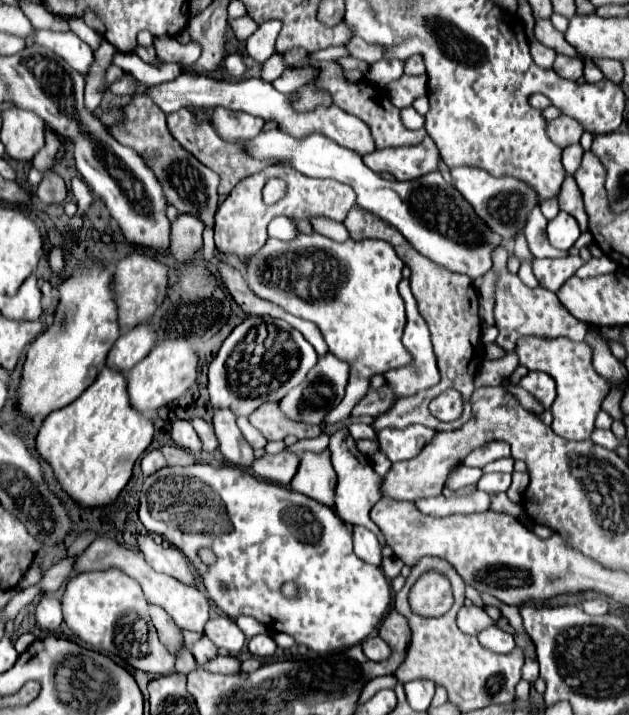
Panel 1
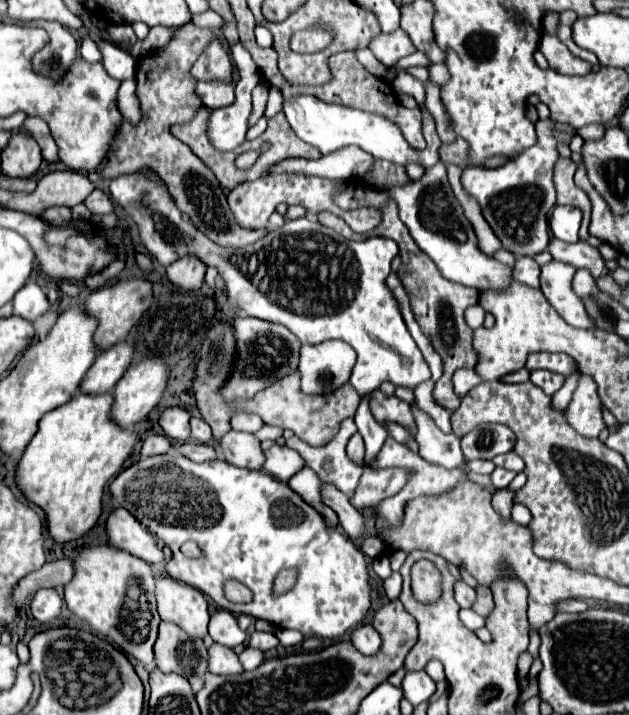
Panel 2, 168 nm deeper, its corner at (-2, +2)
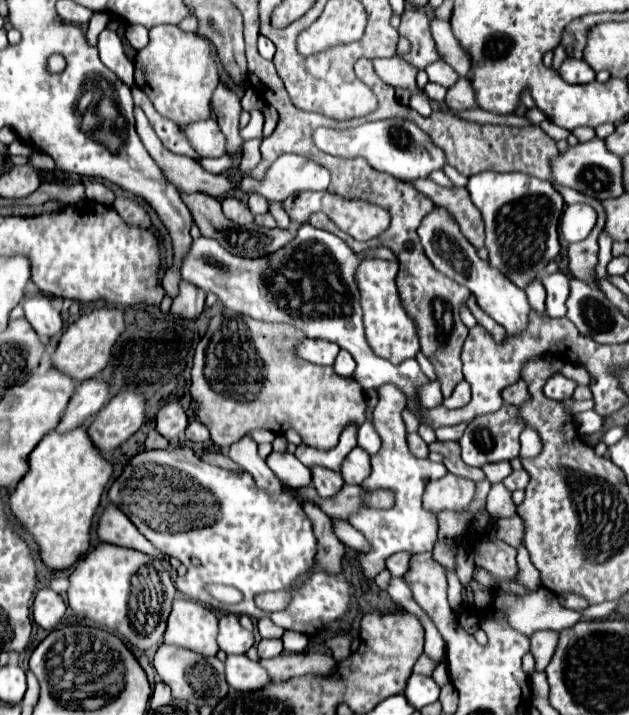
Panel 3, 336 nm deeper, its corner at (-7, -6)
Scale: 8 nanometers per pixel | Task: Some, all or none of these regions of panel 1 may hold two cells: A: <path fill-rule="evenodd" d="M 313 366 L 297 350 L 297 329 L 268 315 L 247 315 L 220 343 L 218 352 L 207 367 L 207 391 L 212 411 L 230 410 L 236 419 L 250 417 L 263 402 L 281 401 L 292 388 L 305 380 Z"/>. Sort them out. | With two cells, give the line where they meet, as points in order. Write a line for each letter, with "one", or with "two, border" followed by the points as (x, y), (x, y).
A: one

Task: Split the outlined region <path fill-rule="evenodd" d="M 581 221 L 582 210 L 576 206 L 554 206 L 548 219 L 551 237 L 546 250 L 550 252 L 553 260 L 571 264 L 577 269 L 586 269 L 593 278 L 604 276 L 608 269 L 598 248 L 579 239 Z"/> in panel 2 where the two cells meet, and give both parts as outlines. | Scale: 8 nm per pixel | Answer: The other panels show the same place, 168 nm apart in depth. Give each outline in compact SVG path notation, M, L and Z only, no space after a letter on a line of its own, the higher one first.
M556 205L549 215L548 229L552 237L563 242L580 241L579 229L582 221L582 210L576 206Z
M551 236L546 250L550 252L553 260L571 264L577 269L586 269L591 272L593 278L597 278L608 272L605 266L606 260L601 257L597 249L587 241L567 243Z

